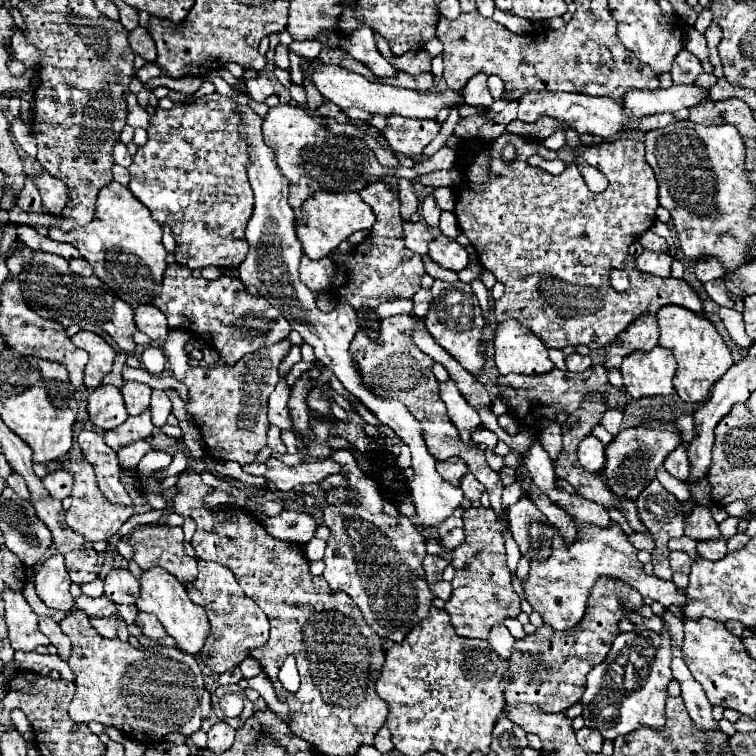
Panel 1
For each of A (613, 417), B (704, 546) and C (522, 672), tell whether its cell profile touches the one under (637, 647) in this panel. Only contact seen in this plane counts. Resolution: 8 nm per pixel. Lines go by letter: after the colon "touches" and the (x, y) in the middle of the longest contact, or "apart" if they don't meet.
A: apart
B: apart
C: touches (596, 665)

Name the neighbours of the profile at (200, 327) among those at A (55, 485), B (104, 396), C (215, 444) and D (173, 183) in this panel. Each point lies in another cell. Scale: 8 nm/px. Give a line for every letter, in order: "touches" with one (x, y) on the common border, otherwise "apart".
A: apart
B: apart
C: touches (253, 351)
D: touches (184, 266)

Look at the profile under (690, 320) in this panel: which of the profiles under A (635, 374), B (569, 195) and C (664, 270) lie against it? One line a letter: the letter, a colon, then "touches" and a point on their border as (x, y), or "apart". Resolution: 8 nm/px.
A: touches (675, 362)
B: touches (682, 307)
C: apart

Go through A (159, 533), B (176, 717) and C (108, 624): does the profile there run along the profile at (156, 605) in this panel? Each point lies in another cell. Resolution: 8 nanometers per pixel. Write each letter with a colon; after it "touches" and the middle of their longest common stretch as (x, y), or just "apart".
A: touches (166, 571)
B: touches (185, 651)
C: apart

